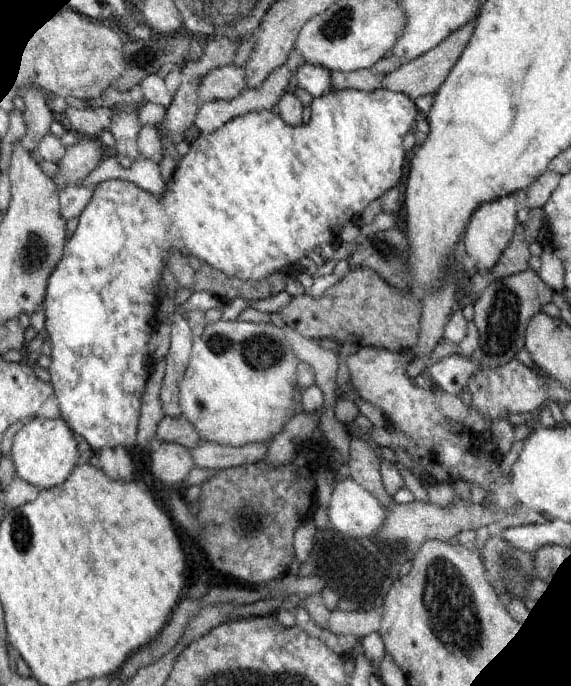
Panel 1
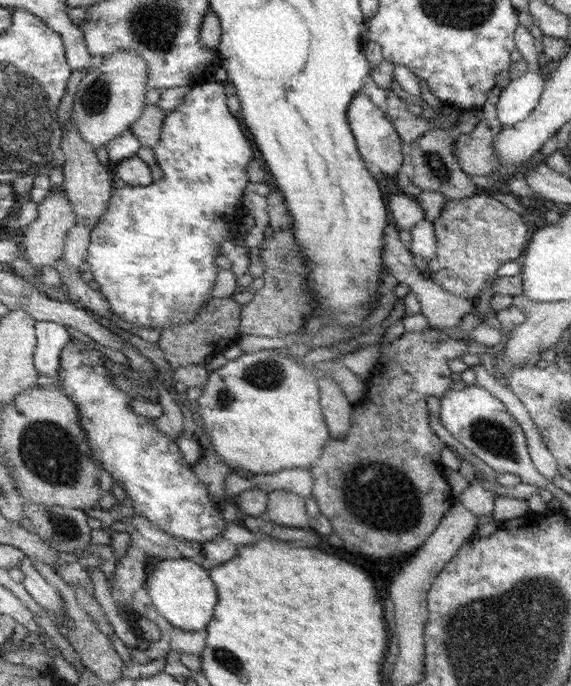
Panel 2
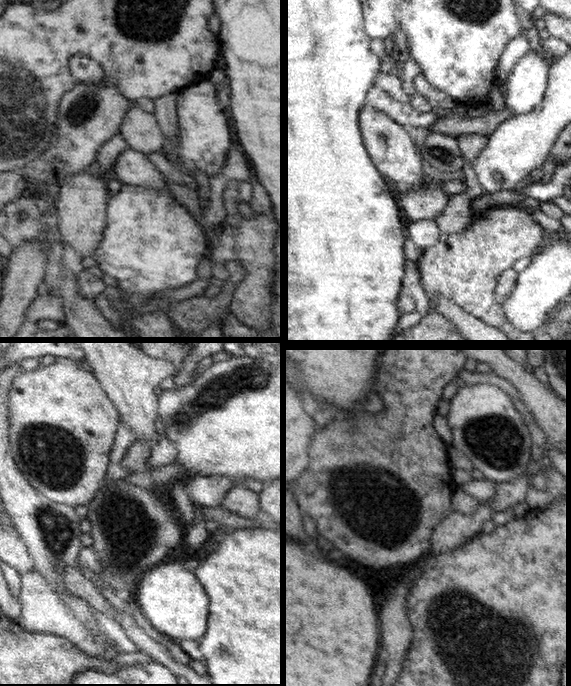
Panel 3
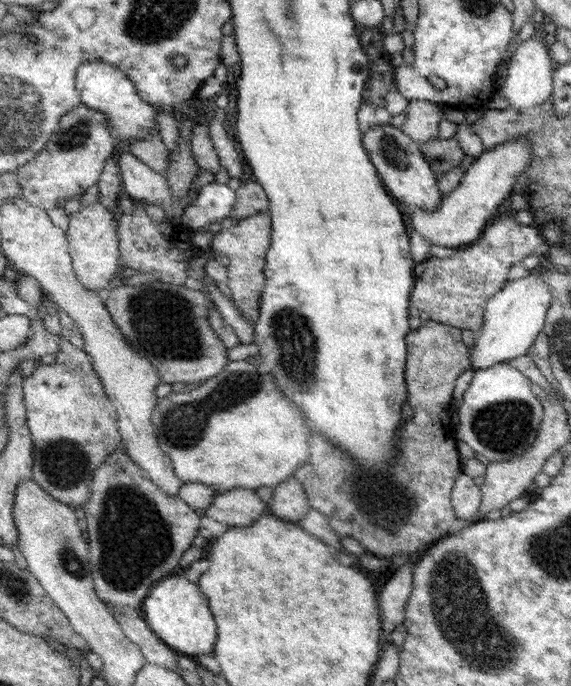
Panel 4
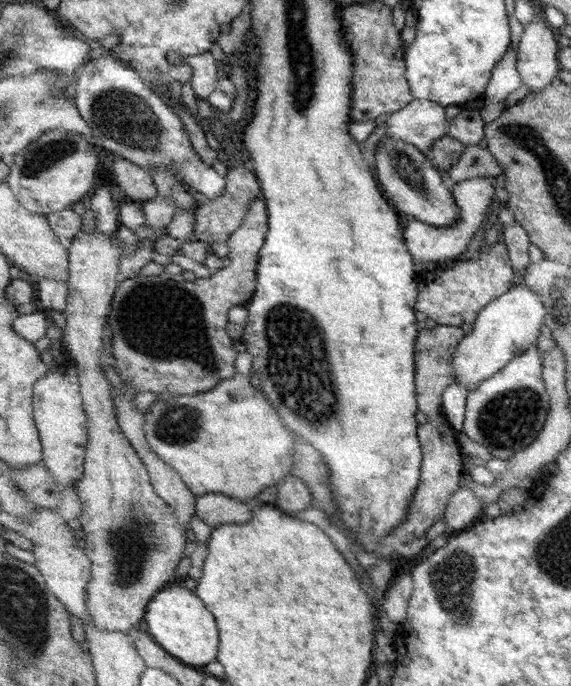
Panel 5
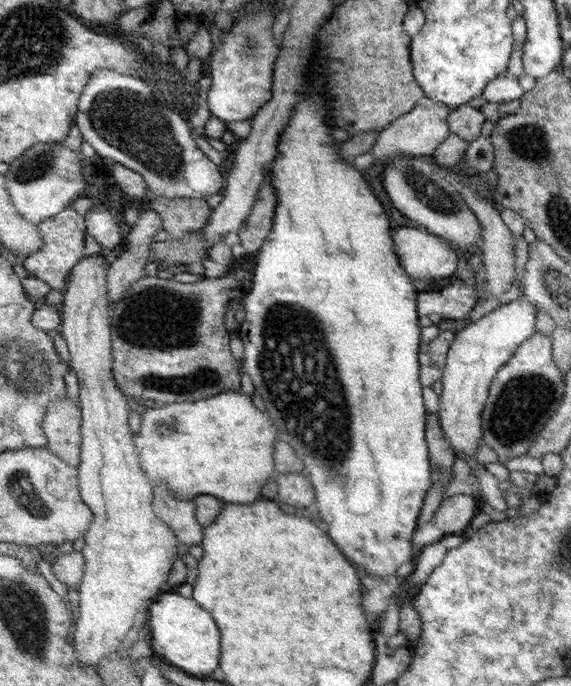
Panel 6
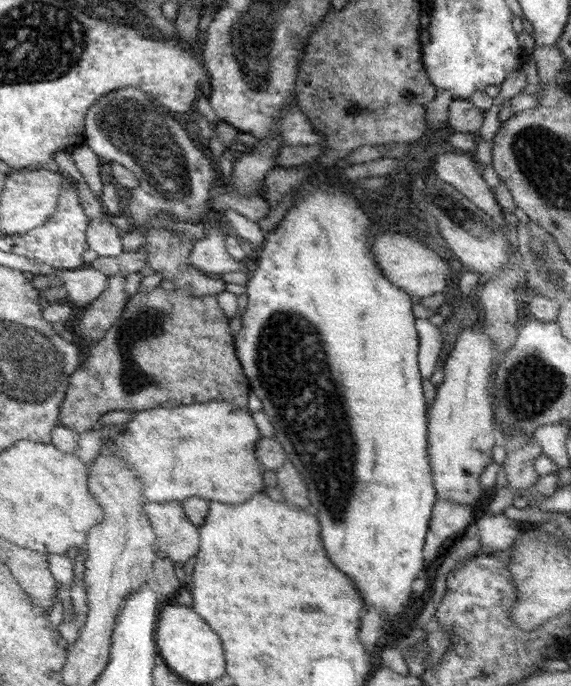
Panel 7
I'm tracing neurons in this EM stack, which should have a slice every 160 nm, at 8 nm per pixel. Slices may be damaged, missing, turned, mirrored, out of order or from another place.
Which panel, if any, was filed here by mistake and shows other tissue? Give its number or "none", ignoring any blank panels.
none

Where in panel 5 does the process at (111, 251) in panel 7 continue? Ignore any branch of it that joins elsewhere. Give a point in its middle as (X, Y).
(106, 216)

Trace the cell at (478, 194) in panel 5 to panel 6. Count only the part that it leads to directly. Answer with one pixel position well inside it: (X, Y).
(424, 257)

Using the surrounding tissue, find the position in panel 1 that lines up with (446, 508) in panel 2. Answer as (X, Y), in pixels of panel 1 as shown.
(290, 573)

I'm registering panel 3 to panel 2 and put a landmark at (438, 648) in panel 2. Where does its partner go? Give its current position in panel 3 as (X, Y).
(432, 654)

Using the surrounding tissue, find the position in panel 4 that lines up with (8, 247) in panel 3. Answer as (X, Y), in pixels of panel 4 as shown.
(14, 254)

